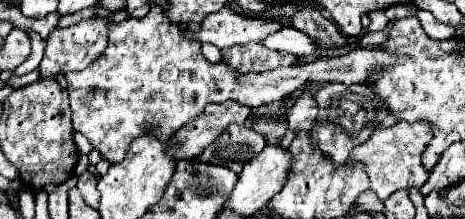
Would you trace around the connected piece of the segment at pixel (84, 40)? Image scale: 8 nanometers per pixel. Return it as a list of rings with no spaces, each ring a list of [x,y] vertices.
[[[97,17],[79,21],[79,23],[69,25],[69,27],[55,27],[51,31],[51,35],[47,37],[47,49],[45,49],[47,53],[39,65],[41,77],[55,77],[57,73],[85,69],[107,47],[107,29],[109,29],[109,21],[97,19]]]

